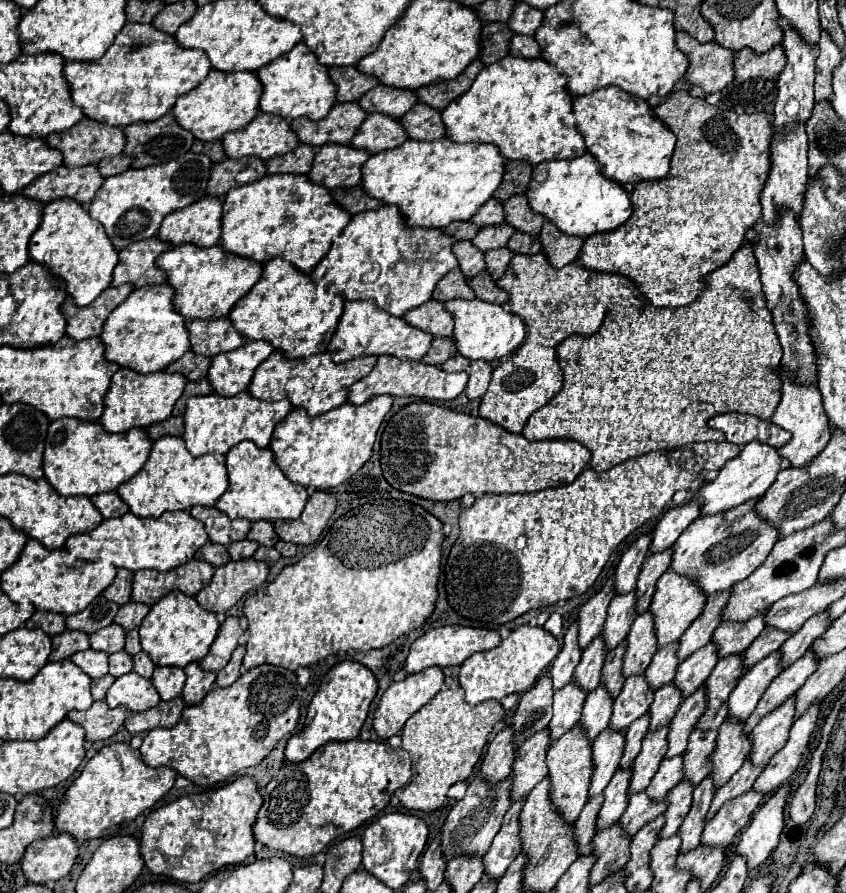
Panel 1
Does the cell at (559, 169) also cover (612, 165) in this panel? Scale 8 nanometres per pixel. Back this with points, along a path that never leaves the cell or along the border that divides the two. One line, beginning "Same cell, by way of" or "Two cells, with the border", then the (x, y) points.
Two cells, with the border (588, 153), (592, 154), (599, 161), (599, 164), (602, 166), (601, 172), (607, 178), (616, 180), (620, 185), (623, 185)

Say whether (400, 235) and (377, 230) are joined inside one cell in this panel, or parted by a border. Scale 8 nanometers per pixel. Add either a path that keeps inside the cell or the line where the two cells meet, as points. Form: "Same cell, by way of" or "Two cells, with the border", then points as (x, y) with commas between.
Same cell, by way of (389, 232)

